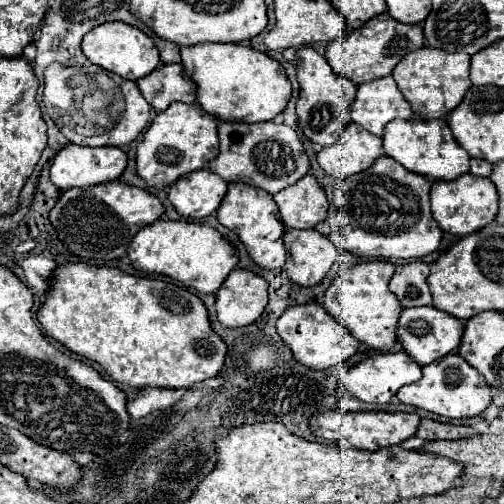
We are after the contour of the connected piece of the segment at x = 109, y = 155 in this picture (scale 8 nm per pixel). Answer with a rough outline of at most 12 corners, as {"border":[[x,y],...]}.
{"border":[[68,144],[50,166],[60,190],[120,178],[126,152]]}

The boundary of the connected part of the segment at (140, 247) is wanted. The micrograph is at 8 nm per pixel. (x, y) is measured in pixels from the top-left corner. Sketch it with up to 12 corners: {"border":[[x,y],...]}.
{"border":[[158,220],[128,258],[136,270],[214,294],[238,254],[218,230]]}

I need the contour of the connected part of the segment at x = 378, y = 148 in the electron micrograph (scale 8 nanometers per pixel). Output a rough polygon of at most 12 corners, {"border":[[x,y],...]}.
{"border":[[350,122],[318,152],[326,174],[346,180],[370,168],[382,140]]}

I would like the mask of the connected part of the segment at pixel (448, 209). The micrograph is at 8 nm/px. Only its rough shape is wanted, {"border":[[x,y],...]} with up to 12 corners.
{"border":[[490,178],[436,180],[432,216],[444,232],[472,234],[496,218]]}

